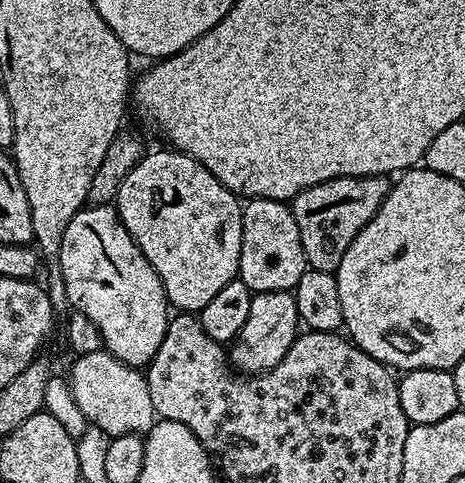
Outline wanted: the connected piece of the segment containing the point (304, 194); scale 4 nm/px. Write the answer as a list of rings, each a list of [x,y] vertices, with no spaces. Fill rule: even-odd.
[[[377,174],[367,178],[333,178],[327,182],[309,186],[307,190],[301,190],[292,199],[292,209],[296,228],[300,228],[300,244],[304,248],[307,267],[311,270],[334,274],[340,260],[344,260],[344,252],[348,252],[348,244],[352,244],[352,240],[356,240],[356,236],[366,227],[368,220],[372,220],[372,216],[376,216],[376,212],[382,201],[386,199],[391,185],[389,177]]]

